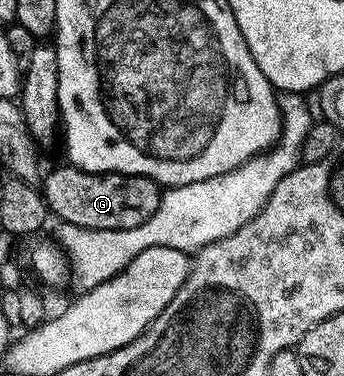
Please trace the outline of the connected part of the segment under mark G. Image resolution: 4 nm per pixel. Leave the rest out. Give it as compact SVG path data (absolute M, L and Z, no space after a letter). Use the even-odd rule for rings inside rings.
M72 164L64 165L55 167L50 174L48 171L43 178L44 200L53 218L79 228L126 230L139 228L143 220L151 220L151 216L155 216L163 190L147 176L92 174Z

